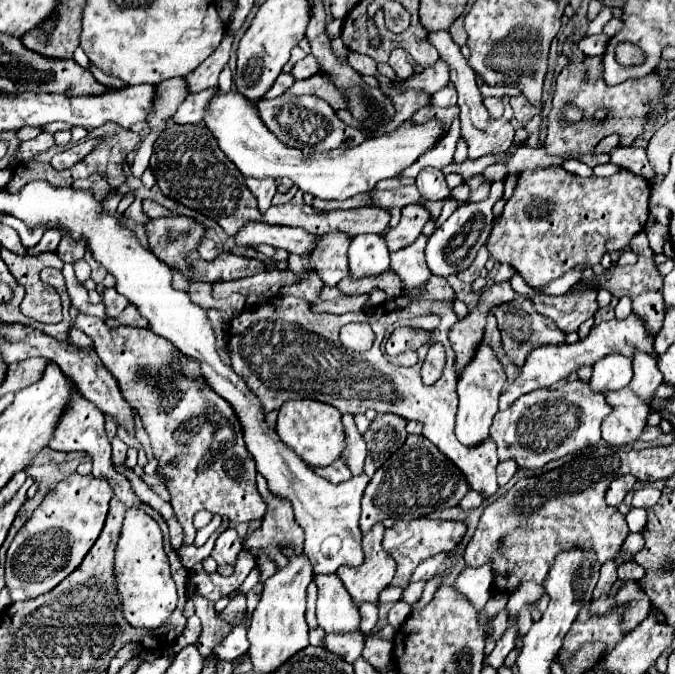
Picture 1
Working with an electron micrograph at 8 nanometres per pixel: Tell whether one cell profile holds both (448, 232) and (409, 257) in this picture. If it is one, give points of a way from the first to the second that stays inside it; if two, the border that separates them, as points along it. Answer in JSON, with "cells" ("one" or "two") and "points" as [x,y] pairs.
{"cells":"two","points":[[429,237],[425,253],[428,268],[432,271],[433,275]]}

